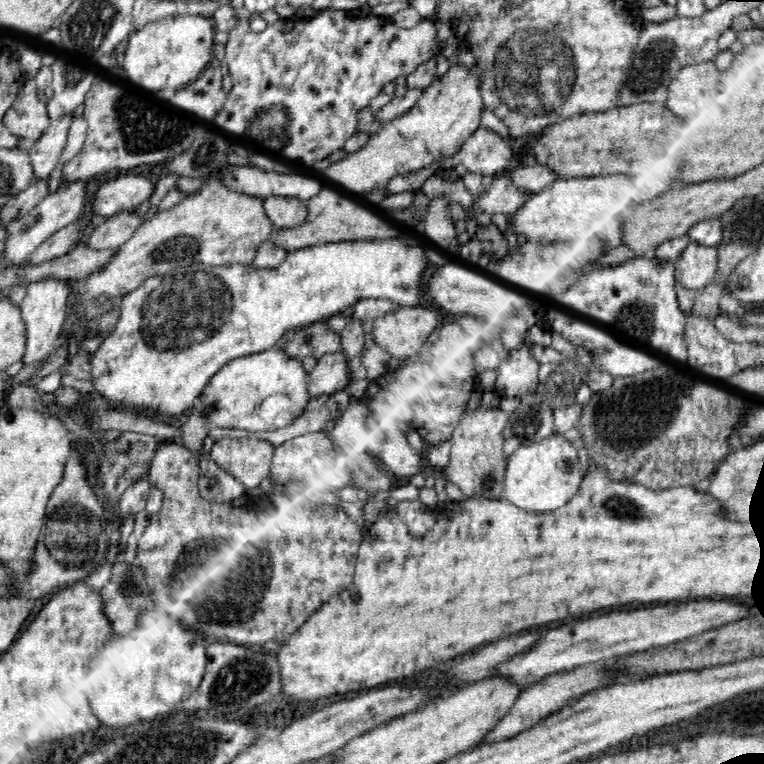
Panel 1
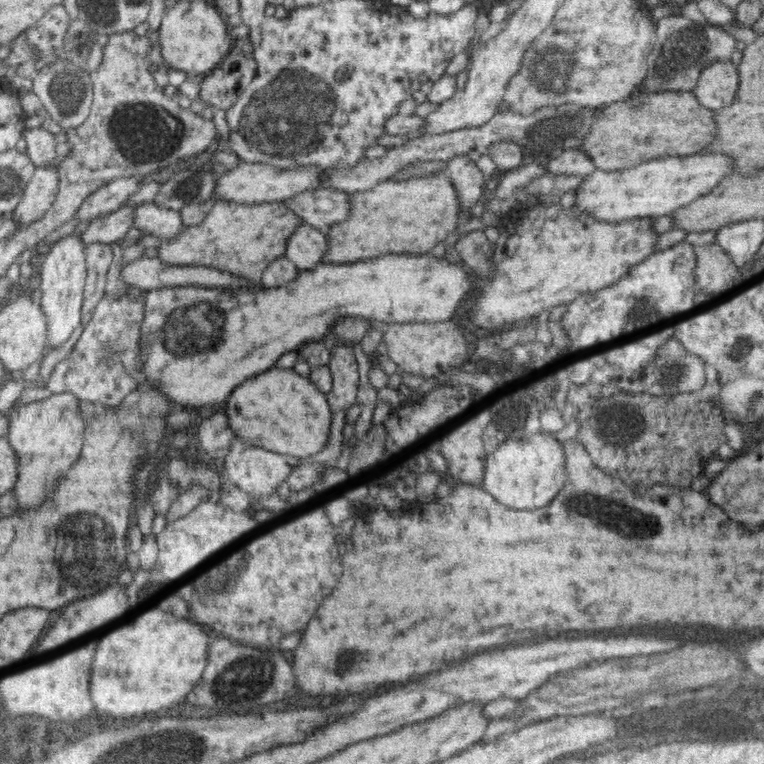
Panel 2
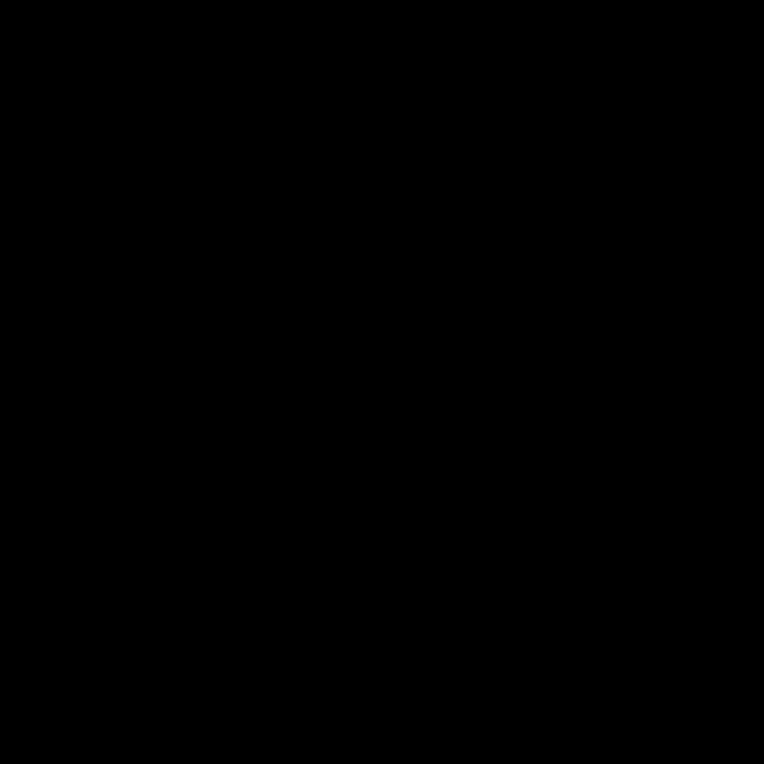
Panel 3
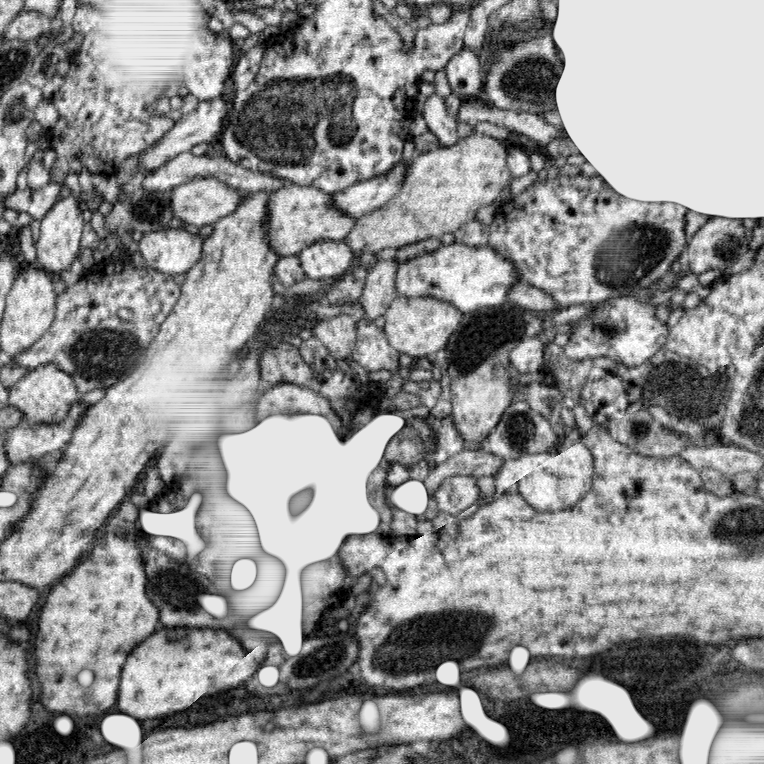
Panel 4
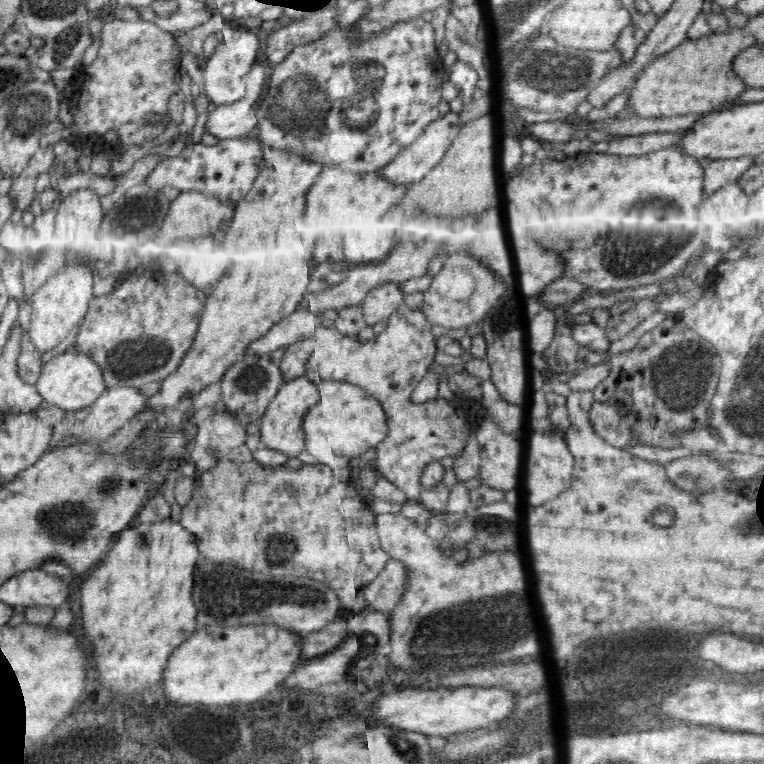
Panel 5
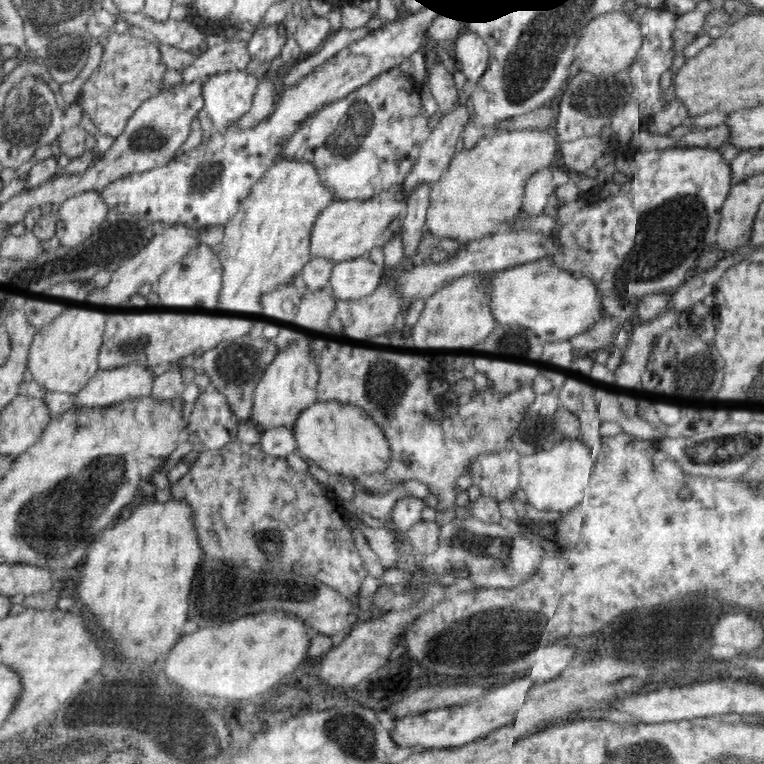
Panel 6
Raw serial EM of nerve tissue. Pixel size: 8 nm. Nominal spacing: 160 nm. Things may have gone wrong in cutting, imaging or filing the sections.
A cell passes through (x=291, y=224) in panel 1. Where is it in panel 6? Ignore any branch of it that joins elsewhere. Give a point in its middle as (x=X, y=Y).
(x=354, y=280)

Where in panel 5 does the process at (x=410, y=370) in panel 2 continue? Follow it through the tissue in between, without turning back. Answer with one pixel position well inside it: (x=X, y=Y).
(x=465, y=292)

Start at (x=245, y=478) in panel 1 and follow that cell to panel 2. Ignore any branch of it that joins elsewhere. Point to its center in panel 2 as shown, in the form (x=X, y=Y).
(x=280, y=416)

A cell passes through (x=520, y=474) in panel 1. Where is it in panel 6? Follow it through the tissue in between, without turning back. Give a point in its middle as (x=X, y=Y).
(x=559, y=478)

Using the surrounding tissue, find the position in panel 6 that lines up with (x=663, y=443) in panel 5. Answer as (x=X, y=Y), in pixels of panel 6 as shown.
(x=678, y=419)

